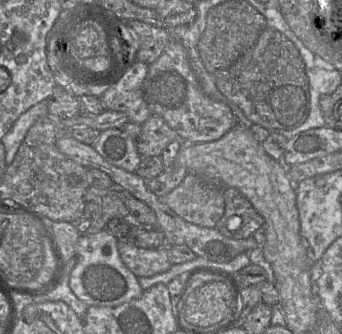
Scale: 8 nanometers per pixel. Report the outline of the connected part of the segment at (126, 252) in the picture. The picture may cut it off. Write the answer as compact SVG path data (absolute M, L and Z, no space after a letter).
M119 240L118 251L123 263L137 278L164 273L172 266L168 256L168 246L144 249L126 240Z

